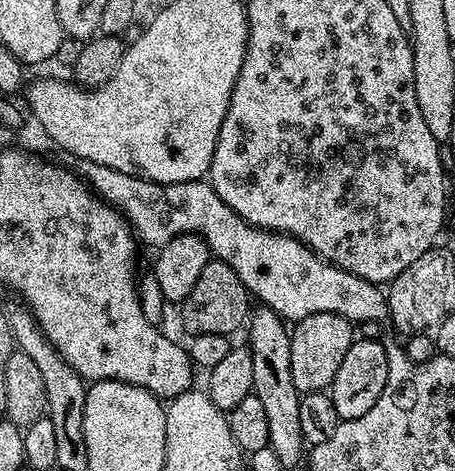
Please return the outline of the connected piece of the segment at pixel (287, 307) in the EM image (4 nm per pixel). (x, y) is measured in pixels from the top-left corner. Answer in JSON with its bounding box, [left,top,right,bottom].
[77,161,390,321]

